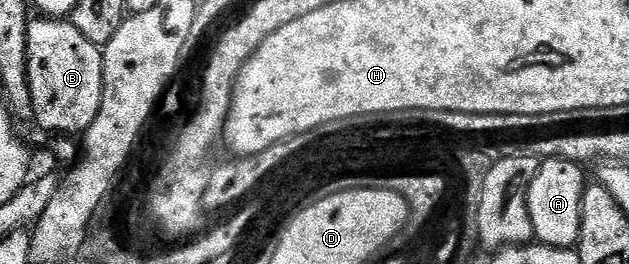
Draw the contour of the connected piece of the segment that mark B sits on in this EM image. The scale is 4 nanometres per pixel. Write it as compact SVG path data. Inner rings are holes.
M35 17L28 25L27 71L34 122L39 122L50 133L72 137L86 133L101 109L101 48L93 45L93 41L85 41L66 18Z

